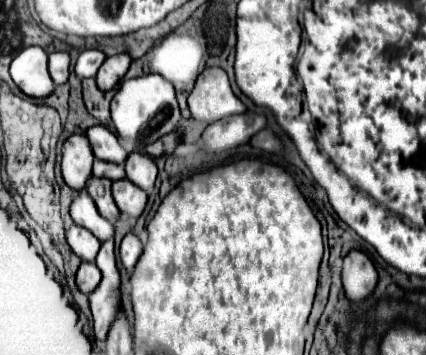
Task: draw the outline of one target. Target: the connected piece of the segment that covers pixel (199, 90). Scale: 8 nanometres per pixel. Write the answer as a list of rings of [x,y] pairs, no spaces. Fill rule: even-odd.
[[[206,68],[198,76],[196,86],[188,96],[188,108],[192,118],[208,124],[246,112],[246,106],[232,92],[228,74],[222,68]]]

